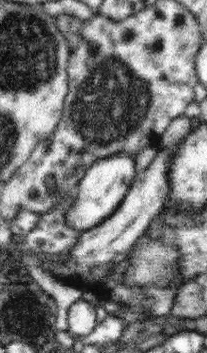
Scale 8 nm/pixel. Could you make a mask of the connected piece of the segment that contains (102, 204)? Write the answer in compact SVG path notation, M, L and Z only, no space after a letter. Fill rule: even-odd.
M115 154L93 163L76 186L76 199L66 212L68 224L75 230L89 231L113 214L123 202L136 178L135 155Z

